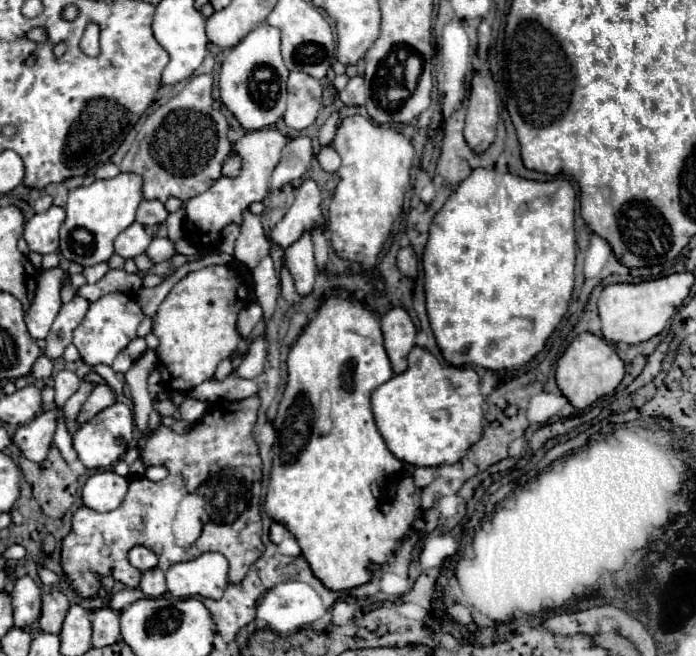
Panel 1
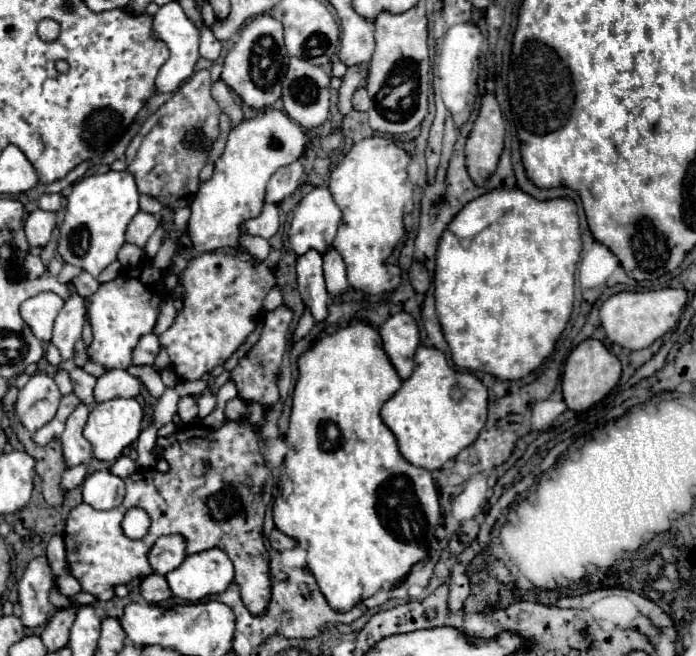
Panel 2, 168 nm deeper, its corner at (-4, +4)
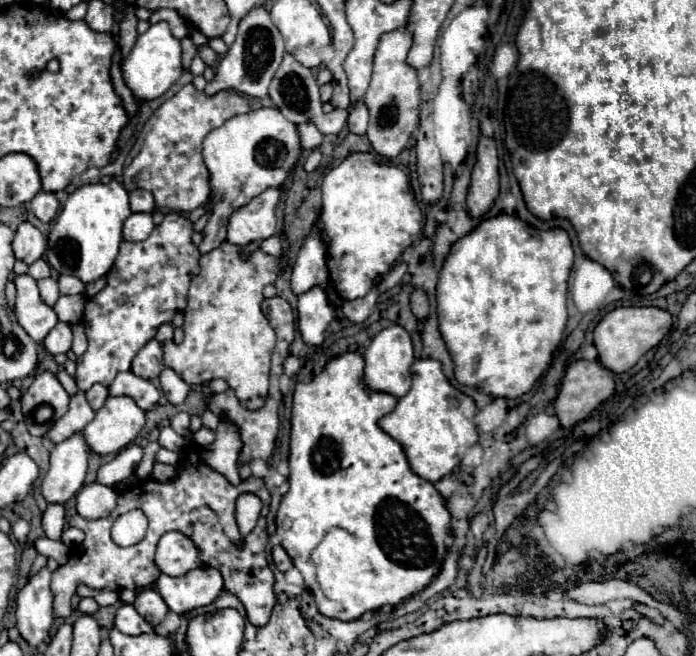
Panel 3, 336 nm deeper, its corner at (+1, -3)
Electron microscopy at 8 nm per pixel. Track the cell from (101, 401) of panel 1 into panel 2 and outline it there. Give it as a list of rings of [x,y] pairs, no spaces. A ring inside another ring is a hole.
[[[111,369],[97,379],[95,399],[97,403],[115,399],[115,397],[137,397],[143,383],[125,369]]]

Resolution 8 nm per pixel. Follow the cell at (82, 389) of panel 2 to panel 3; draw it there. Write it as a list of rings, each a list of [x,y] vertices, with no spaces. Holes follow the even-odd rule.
[[[94,384],[90,390],[84,392],[84,396],[86,396],[90,408],[92,408],[94,412],[98,412],[98,410],[104,406],[106,398],[108,398],[108,388],[102,386],[102,384]]]

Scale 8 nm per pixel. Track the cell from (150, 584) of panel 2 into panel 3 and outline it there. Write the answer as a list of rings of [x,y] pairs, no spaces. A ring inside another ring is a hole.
[[[144,588],[136,594],[136,600],[134,600],[134,608],[138,610],[140,616],[144,616],[150,624],[158,626],[166,614],[168,614],[168,606],[166,602],[162,600],[162,596],[154,590],[154,588]]]

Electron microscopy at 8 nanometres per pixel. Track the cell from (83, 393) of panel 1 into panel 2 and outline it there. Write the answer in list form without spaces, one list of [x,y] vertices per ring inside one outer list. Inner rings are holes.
[[[79,405],[67,419],[65,431],[59,437],[61,445],[63,445],[63,457],[65,457],[65,465],[67,469],[77,467],[81,463],[89,463],[89,459],[93,457],[91,451],[91,443],[83,437],[83,427],[87,423],[89,417],[89,407],[87,405]]]

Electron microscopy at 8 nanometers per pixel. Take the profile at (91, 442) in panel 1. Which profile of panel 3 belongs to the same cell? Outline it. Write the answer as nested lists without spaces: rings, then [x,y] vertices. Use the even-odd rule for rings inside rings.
[[[108,398],[82,434],[92,452],[106,456],[126,448],[138,436],[144,422],[144,410],[138,408],[132,398]]]

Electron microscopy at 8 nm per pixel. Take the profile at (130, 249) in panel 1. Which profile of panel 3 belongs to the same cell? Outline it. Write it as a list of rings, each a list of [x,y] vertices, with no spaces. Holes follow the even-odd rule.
[[[130,214],[124,222],[124,240],[126,242],[140,242],[146,240],[150,236],[150,232],[154,230],[154,222],[152,222],[152,214]]]

